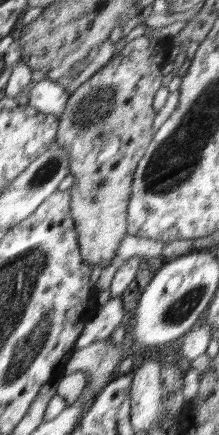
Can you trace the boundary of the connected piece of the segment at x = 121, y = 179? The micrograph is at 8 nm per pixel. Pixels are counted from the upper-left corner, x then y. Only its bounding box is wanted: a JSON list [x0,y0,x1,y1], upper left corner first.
[55,35,174,270]

